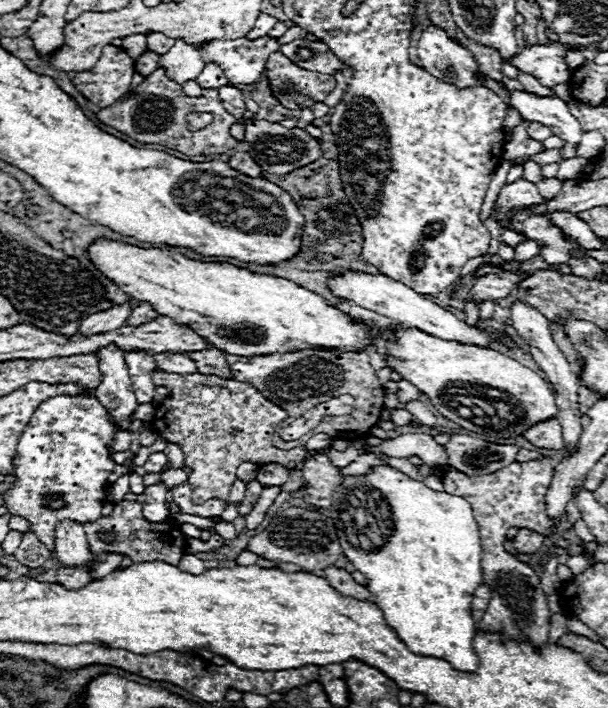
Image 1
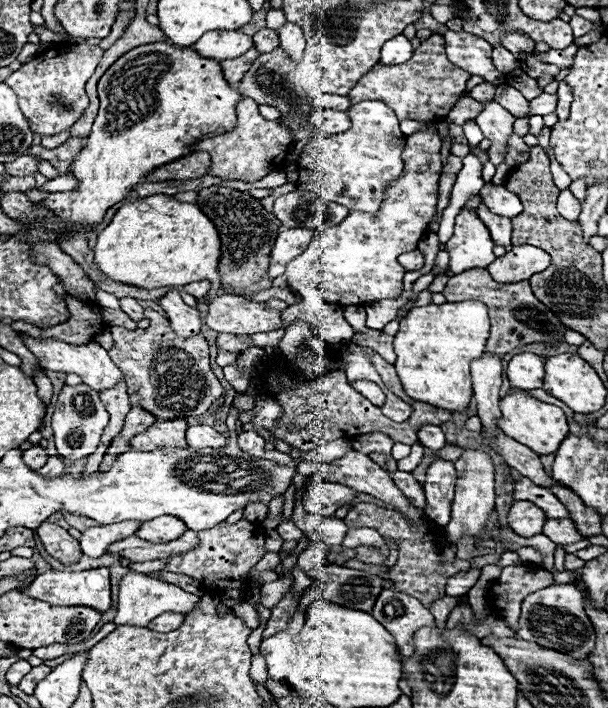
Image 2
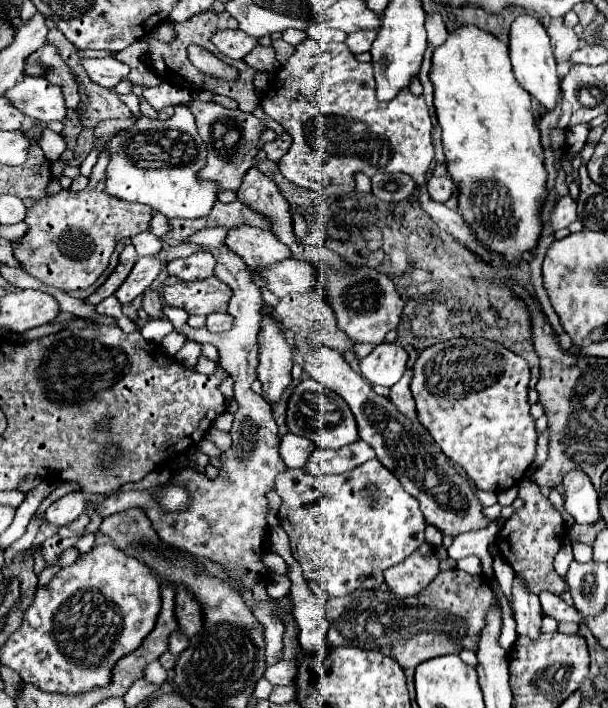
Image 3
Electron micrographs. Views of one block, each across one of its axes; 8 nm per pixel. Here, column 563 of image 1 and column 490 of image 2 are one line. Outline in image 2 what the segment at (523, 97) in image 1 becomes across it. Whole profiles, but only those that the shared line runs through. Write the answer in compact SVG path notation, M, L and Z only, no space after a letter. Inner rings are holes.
M494 100L484 102L484 110L476 116L476 124L484 132L484 136L492 140L492 146L488 148L488 154L490 154L490 162L494 166L504 162L506 138L512 134L514 120L516 118L506 108L496 104Z

